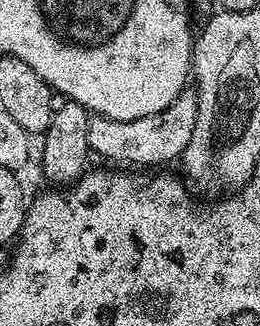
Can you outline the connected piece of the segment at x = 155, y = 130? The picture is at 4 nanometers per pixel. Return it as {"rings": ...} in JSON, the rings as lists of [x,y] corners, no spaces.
{"rings":[[[185,91],[170,107],[159,114],[141,119],[115,120],[100,114],[88,118],[86,141],[92,154],[99,154],[117,165],[131,163],[133,167],[151,167],[177,158],[191,149],[191,140],[195,130],[195,120],[199,118],[201,105],[195,102],[191,91]]]}

